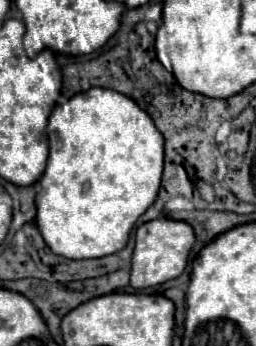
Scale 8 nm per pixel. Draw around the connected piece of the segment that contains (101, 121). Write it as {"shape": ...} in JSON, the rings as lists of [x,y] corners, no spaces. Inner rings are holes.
{"shape":[[[91,88],[59,104],[49,116],[49,160],[45,174],[34,184],[35,224],[49,248],[63,258],[103,258],[125,248],[137,218],[155,202],[163,176],[163,134],[133,98],[111,90]]]}

